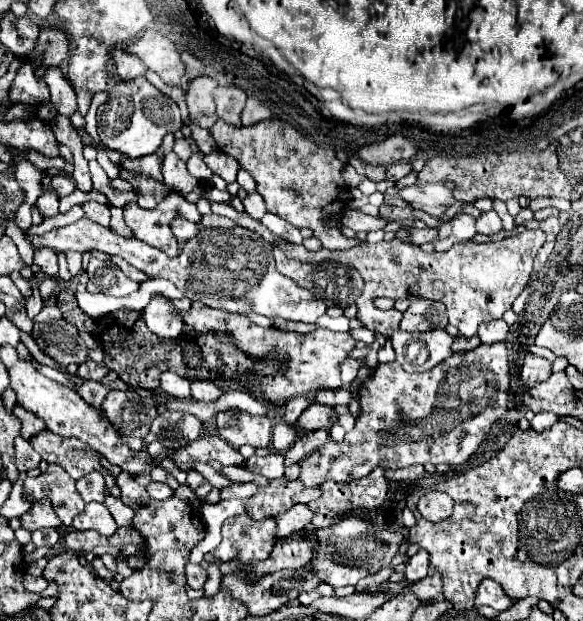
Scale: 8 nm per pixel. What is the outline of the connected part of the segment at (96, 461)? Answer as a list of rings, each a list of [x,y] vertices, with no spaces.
[[[43,429],[41,433],[33,435],[33,439],[29,439],[29,443],[43,457],[43,461],[61,465],[73,479],[81,479],[87,473],[91,473],[93,469],[99,471],[107,481],[109,493],[115,497],[121,495],[121,489],[115,483],[115,477],[111,475],[109,469],[105,469],[101,465],[101,455],[97,451],[93,451],[89,445],[81,443],[79,439],[59,437],[55,433],[51,433],[49,429]]]

